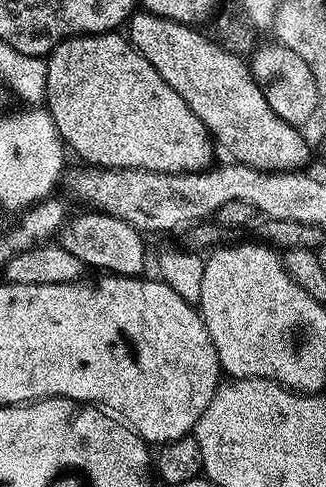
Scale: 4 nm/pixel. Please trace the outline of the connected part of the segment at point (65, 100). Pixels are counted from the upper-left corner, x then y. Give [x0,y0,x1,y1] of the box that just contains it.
[46,31,214,173]

